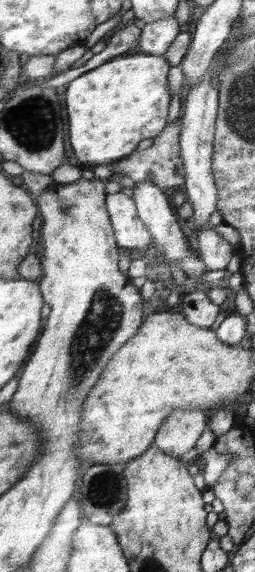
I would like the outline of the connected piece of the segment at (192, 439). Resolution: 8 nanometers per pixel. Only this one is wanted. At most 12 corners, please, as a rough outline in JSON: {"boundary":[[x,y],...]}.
{"boundary":[[177,411],[157,432],[155,446],[169,456],[195,447],[207,415]]}

